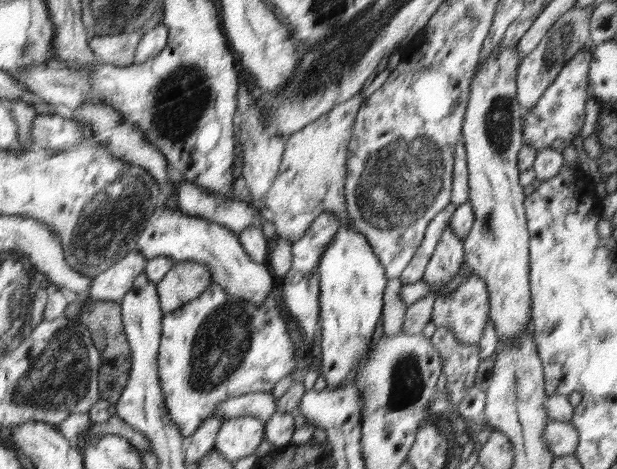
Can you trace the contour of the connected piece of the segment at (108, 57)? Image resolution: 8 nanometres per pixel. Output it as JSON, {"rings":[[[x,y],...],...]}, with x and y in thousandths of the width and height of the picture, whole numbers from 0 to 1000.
{"rings":[[[211,66],[191,75],[170,75],[149,83],[149,111],[157,134],[182,134],[188,145],[201,145],[217,136],[220,104],[230,70]]]}

